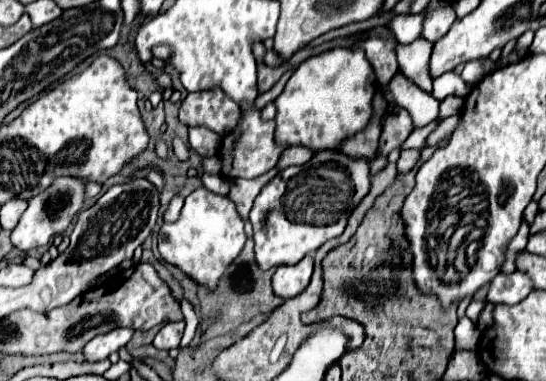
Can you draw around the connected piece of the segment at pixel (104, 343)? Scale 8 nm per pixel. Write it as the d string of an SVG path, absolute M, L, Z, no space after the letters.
M117 327L117 329L113 329L111 333L93 337L93 339L83 347L85 361L95 363L95 361L107 359L113 351L119 351L123 345L127 345L127 341L131 339L131 335L133 335L131 329L127 329L127 327Z

